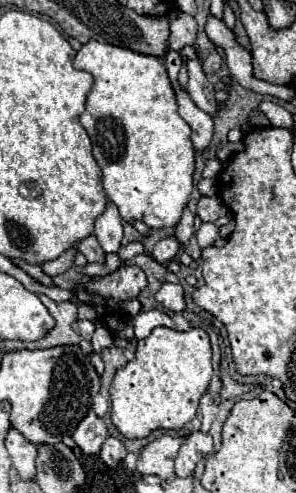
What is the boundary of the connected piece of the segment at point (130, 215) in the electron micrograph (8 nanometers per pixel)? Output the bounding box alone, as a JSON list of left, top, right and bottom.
[74,40,196,228]

